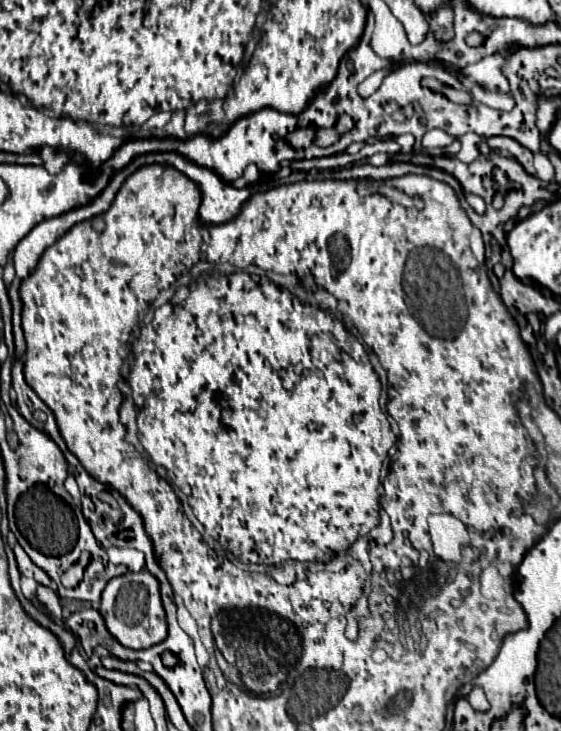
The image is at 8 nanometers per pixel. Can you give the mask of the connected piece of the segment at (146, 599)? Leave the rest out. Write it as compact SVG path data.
M148 570L126 572L122 576L112 578L102 592L100 612L106 620L110 634L126 648L150 648L162 642L168 634L166 614L160 600L160 582L156 582L156 578Z

